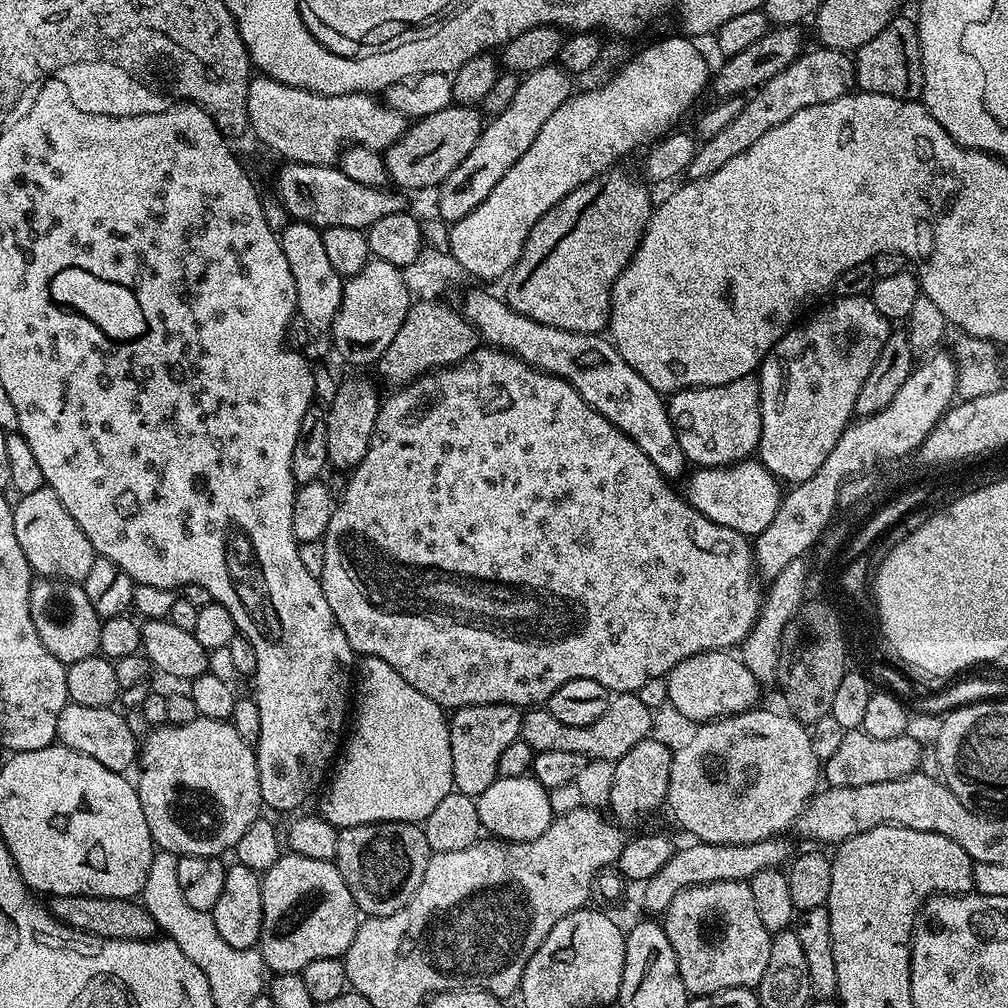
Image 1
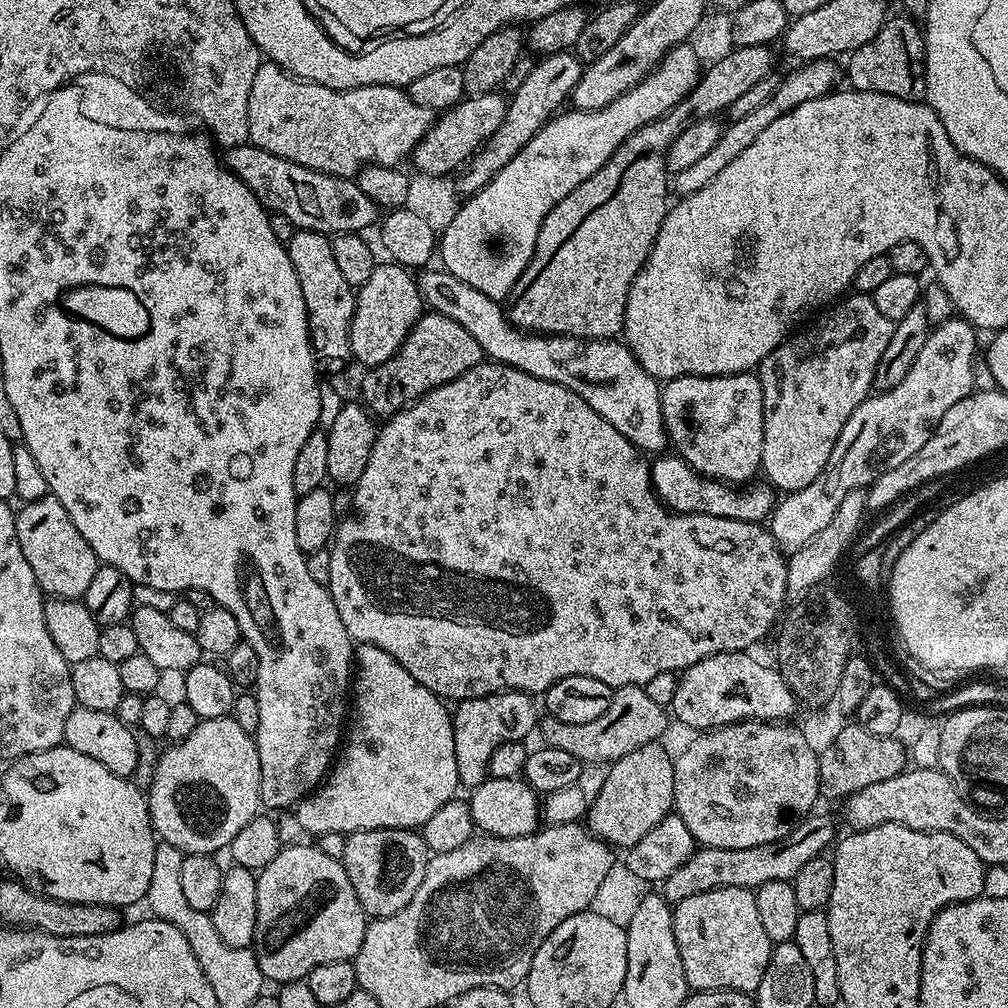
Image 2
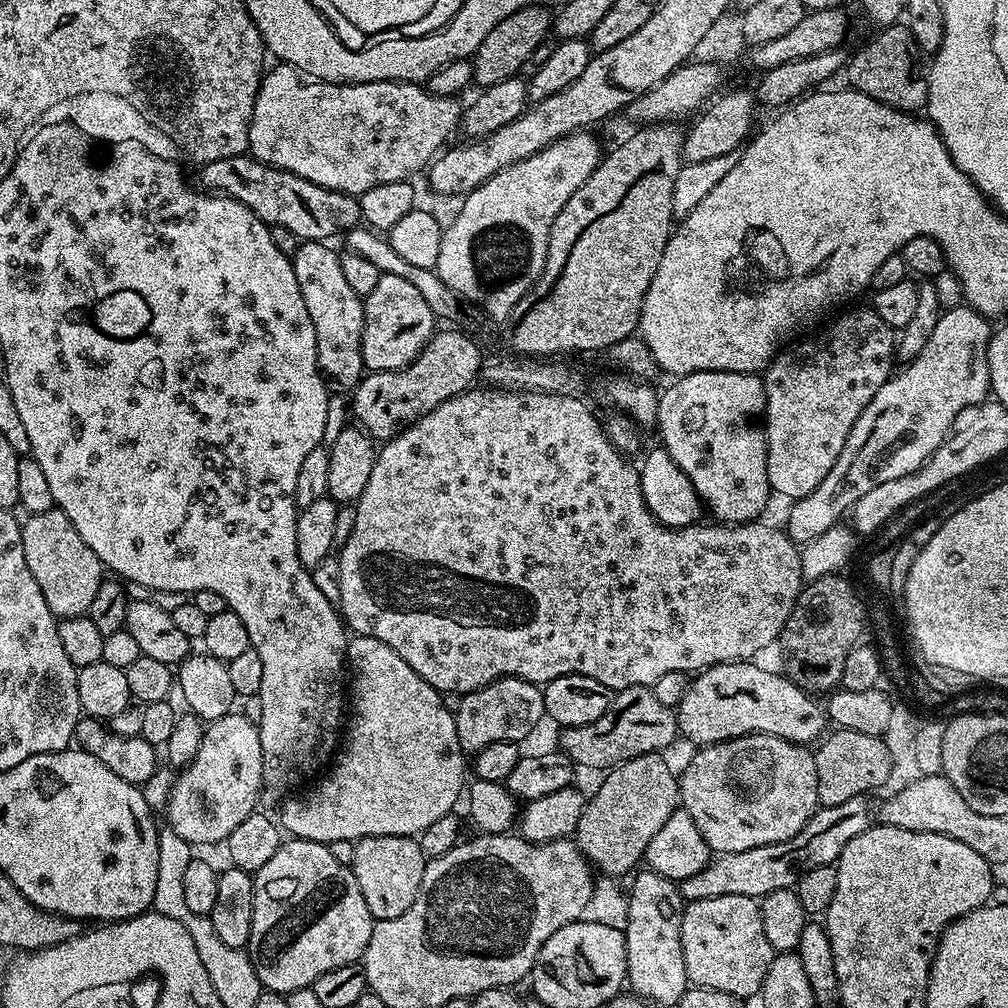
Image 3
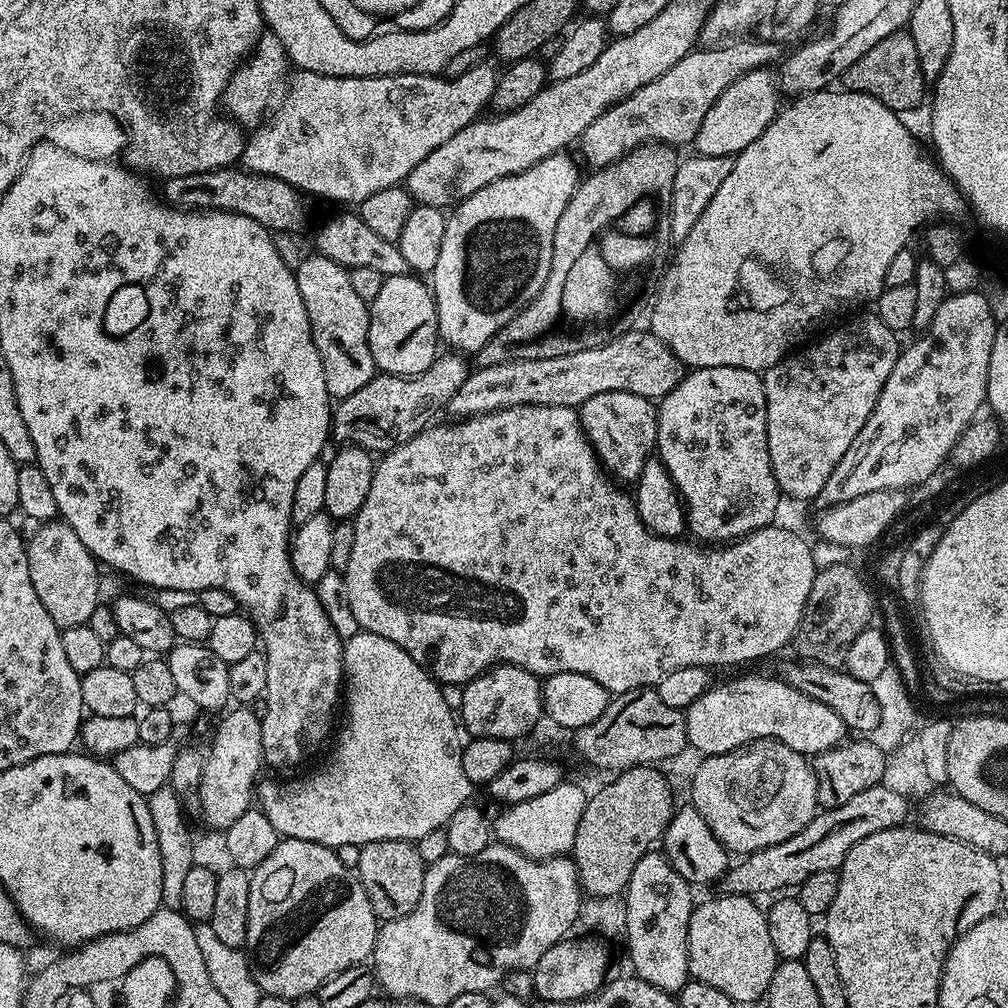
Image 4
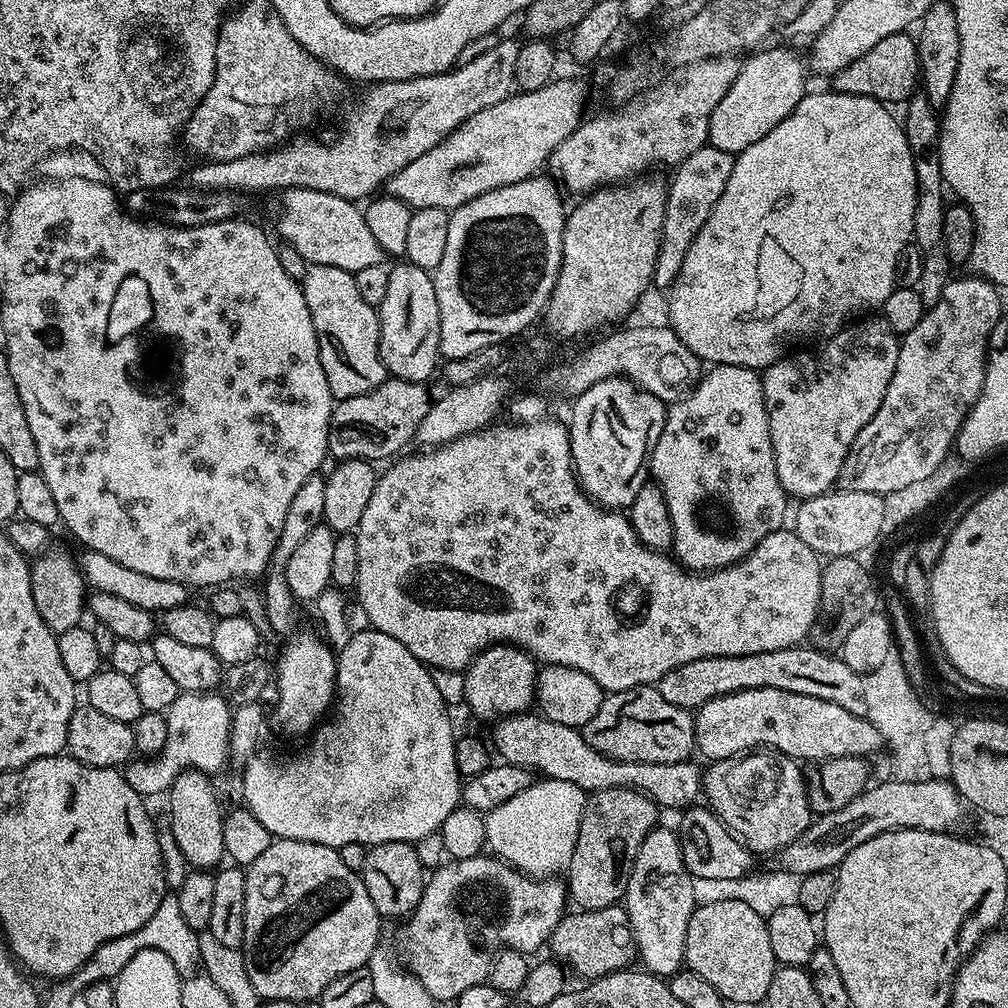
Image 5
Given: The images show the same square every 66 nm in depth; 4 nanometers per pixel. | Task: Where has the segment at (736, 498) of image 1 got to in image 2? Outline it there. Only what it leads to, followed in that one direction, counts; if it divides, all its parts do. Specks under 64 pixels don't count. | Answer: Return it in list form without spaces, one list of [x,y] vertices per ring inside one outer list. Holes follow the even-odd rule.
[[[660,454],[651,461],[652,488],[669,512],[678,512],[681,516],[717,516],[734,518],[738,522],[759,524],[767,521],[774,507],[773,489],[764,482],[752,482],[737,490],[731,484],[711,480],[684,463],[679,454]]]

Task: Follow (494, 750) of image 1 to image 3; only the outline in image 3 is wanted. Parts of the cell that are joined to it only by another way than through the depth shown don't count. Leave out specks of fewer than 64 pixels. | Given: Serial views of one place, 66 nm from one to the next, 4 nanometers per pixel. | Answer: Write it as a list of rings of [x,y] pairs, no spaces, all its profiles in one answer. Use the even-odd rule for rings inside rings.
[[[503,676],[461,696],[461,706],[454,715],[462,750],[465,754],[475,754],[490,746],[490,742],[524,742],[532,727],[545,719],[544,694],[541,685],[531,684],[517,676]]]

